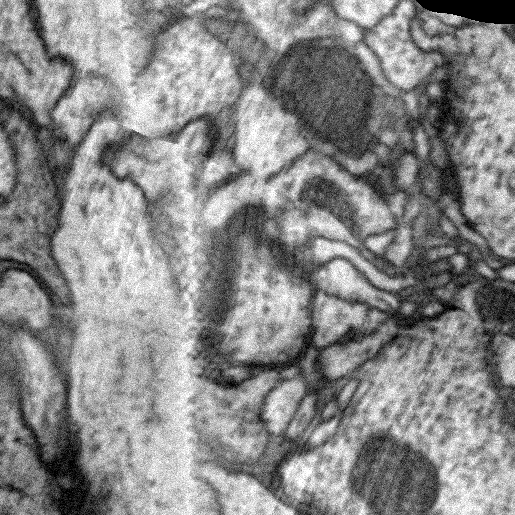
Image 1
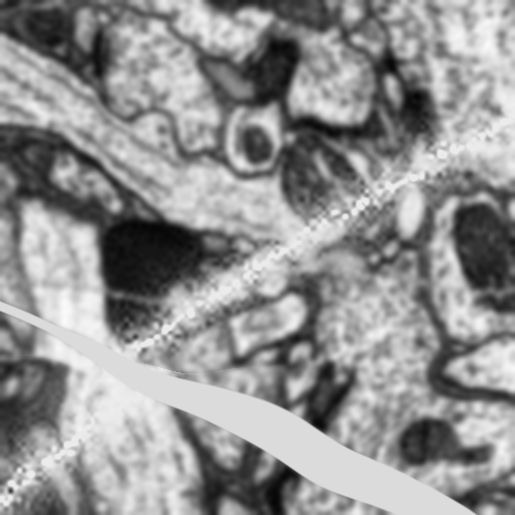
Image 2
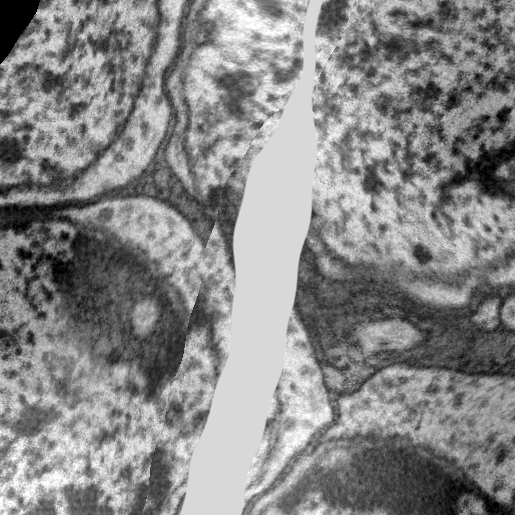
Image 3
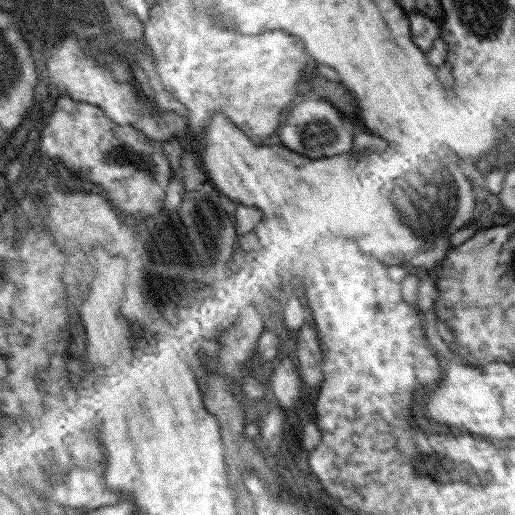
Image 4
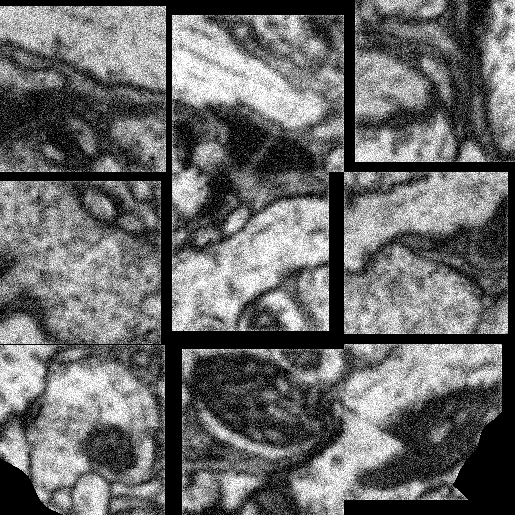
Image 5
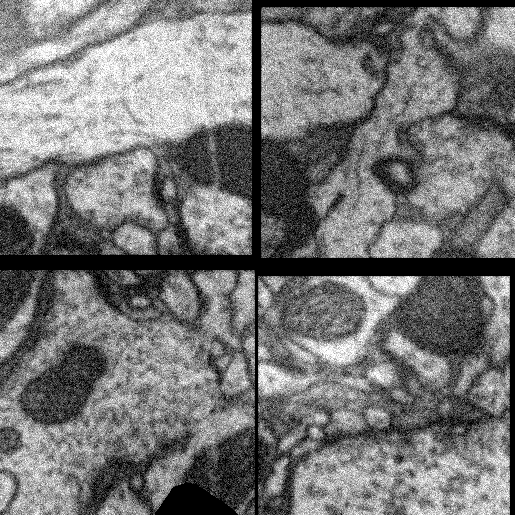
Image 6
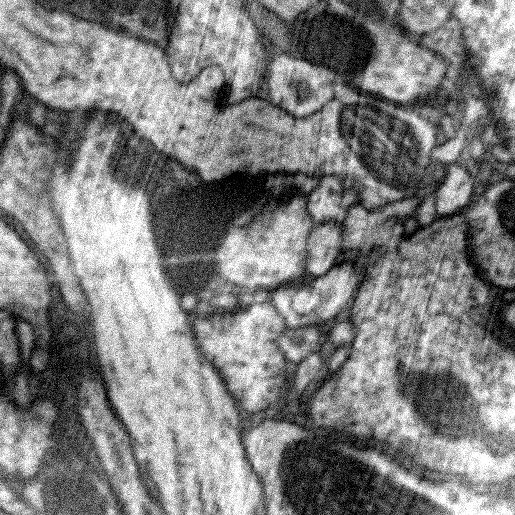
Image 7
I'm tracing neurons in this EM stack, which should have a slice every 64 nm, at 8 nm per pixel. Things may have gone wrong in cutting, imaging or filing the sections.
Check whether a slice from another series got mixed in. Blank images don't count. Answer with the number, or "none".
3

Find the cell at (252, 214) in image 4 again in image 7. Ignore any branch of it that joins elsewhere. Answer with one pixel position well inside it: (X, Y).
(303, 184)

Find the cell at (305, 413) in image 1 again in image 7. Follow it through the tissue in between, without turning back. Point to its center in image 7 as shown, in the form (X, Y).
(309, 369)

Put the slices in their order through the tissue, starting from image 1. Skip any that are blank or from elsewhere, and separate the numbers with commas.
1, 6, 7, 2, 5, 4

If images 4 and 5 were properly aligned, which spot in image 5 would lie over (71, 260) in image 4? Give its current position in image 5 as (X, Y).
(312, 86)

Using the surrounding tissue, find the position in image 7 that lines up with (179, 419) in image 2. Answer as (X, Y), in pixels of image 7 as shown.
(211, 368)

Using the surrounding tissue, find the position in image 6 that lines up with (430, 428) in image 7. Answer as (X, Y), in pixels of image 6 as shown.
(34, 381)

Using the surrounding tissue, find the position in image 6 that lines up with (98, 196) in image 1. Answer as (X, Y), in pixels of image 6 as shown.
(362, 73)

